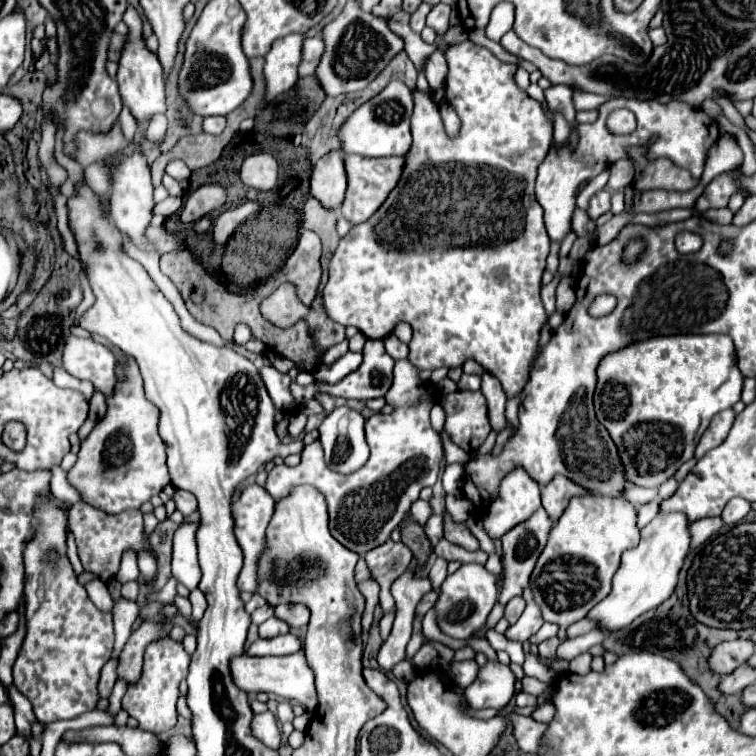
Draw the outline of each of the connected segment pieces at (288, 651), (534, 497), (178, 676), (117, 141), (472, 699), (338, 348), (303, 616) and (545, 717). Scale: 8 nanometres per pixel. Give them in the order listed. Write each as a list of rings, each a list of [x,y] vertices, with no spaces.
[[[286,633],[272,639],[258,639],[248,647],[248,655],[262,657],[262,655],[292,655],[302,649],[302,639],[298,635]]]
[[[518,467],[504,477],[496,501],[484,513],[484,517],[482,517],[484,531],[488,533],[490,539],[502,539],[502,535],[506,535],[506,531],[514,529],[516,523],[530,519],[530,515],[534,515],[534,511],[538,511],[538,507],[540,507],[540,487],[536,481],[530,479],[530,475],[524,469]]]
[[[170,637],[158,639],[146,647],[142,677],[134,687],[128,687],[122,699],[122,707],[128,711],[130,717],[134,717],[140,723],[142,729],[150,729],[152,733],[158,735],[170,731],[176,725],[178,685],[188,675],[188,663],[190,663],[190,655],[184,651],[182,643],[176,643]]]
[[[118,123],[108,135],[94,135],[94,133],[78,133],[78,163],[82,167],[100,161],[108,155],[114,155],[122,147],[126,147],[128,141],[124,139]]]
[[[502,663],[480,667],[476,681],[466,687],[464,697],[472,709],[504,709],[514,695],[514,673]]]
[[[342,341],[342,343],[336,343],[334,347],[330,347],[330,349],[324,353],[322,363],[324,363],[324,365],[330,365],[330,363],[334,363],[336,359],[340,359],[344,353],[348,353],[348,341]]]
[[[286,603],[286,605],[278,605],[274,615],[276,615],[278,619],[286,621],[290,627],[302,627],[302,625],[308,623],[310,611],[308,611],[306,605],[300,605],[300,603]]]
[[[546,703],[546,705],[542,705],[542,707],[538,707],[536,711],[534,711],[534,715],[532,715],[536,721],[542,721],[542,723],[550,723],[550,719],[554,717],[554,707],[552,707],[552,703]]]

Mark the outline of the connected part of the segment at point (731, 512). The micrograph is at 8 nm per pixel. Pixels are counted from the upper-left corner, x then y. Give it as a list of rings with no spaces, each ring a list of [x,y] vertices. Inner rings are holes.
[[[734,497],[726,505],[726,509],[722,513],[722,519],[724,519],[724,523],[740,523],[748,515],[750,509],[752,509],[750,507],[750,501],[746,501],[742,497]]]

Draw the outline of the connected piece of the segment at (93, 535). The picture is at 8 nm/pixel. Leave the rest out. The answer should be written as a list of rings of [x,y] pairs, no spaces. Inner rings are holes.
[[[76,503],[70,509],[70,529],[76,537],[78,555],[86,571],[96,573],[102,581],[118,573],[120,557],[126,549],[144,549],[150,543],[144,539],[143,513],[140,510],[124,511],[122,515],[106,515],[104,511],[90,507],[88,503]]]

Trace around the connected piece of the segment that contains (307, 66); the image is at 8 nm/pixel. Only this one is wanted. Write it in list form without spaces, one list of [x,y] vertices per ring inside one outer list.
[[[314,35],[314,37],[308,37],[304,41],[302,63],[300,63],[300,77],[306,77],[306,75],[314,75],[316,73],[318,59],[322,59],[324,47],[326,45],[322,43],[322,35]]]

